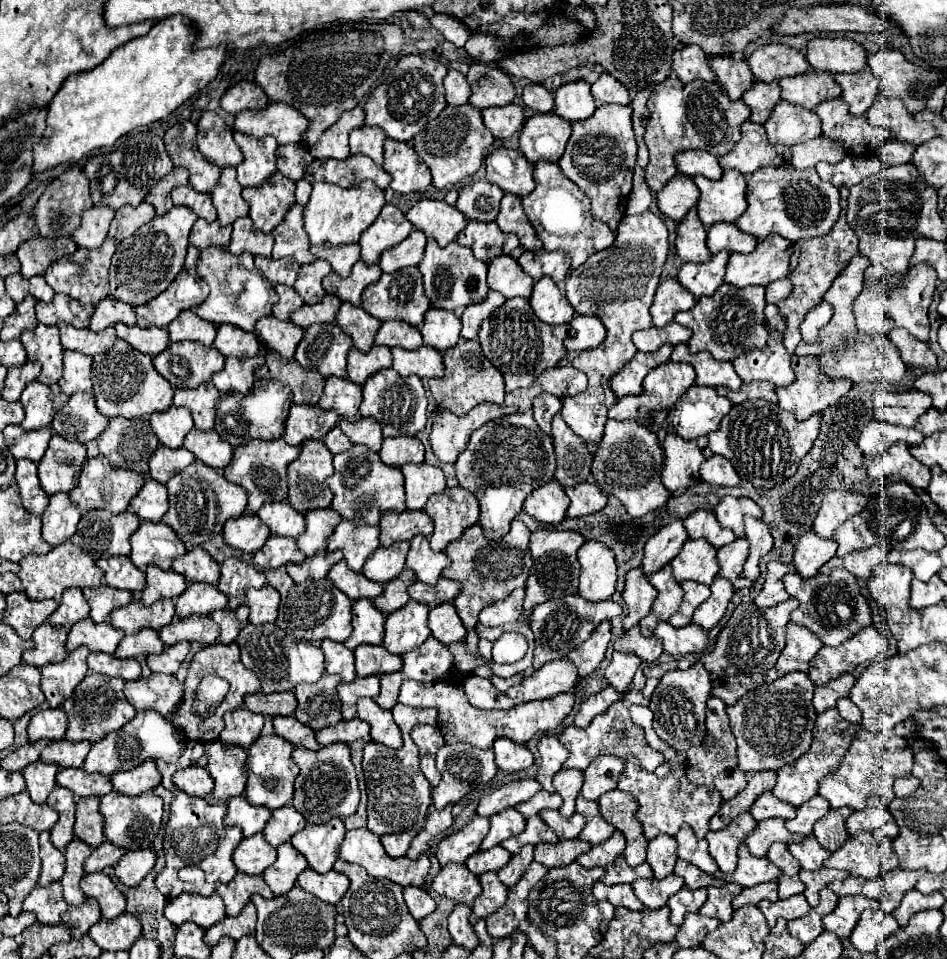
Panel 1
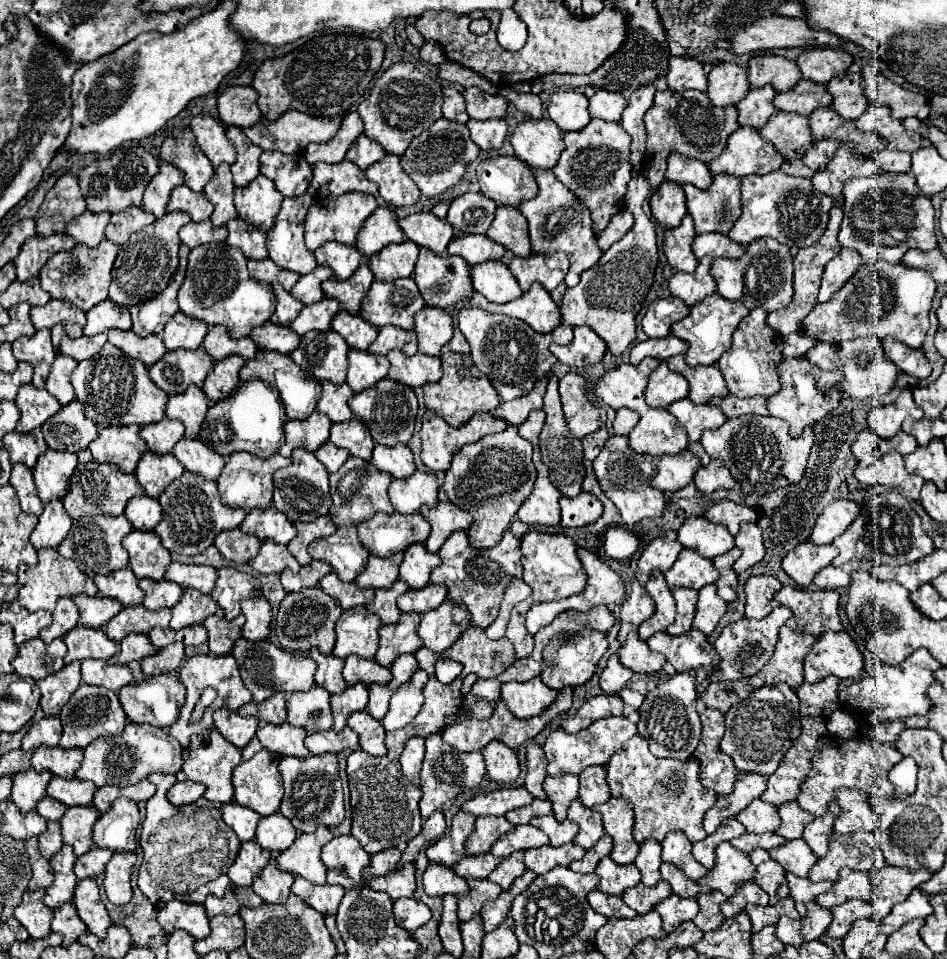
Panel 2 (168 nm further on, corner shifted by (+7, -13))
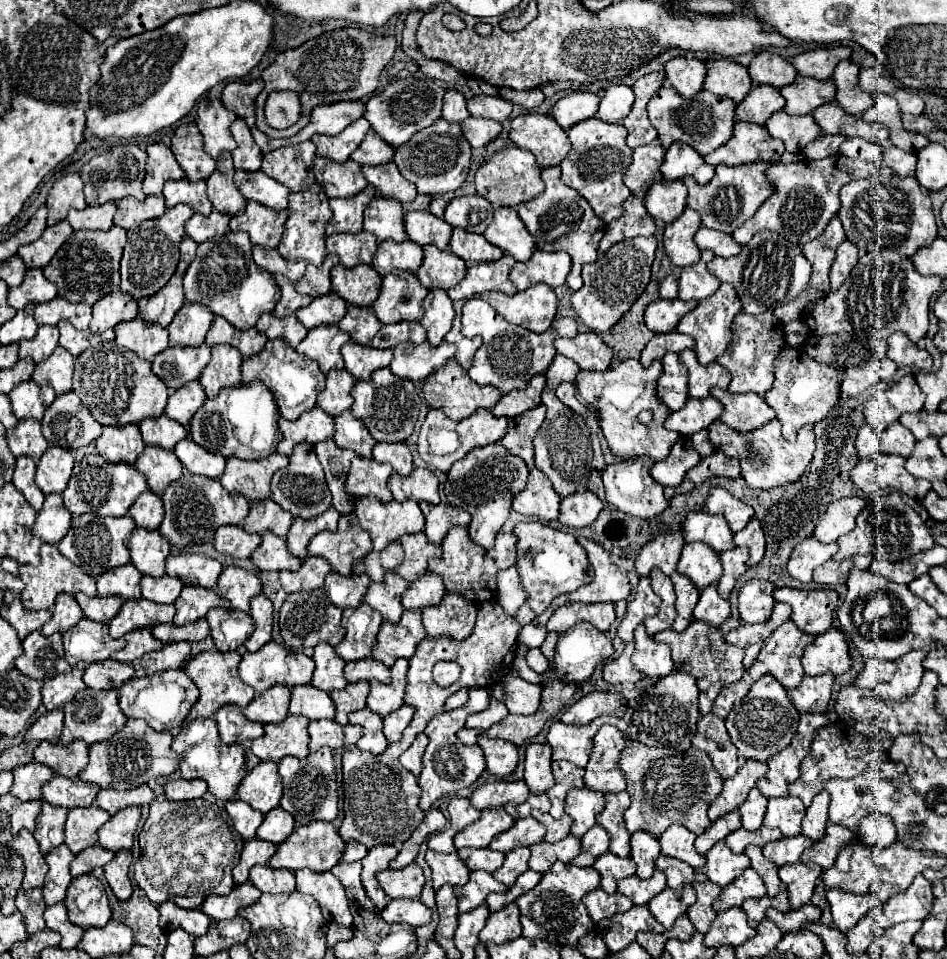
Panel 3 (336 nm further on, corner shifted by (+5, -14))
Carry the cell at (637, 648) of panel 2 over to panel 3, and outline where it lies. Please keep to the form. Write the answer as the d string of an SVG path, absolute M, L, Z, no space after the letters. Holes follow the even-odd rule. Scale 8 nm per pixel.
M644 624L636 628L634 642L636 642L636 650L632 662L640 672L644 672L648 678L662 678L672 672L674 664L670 656L670 646L654 642L654 638L646 634Z

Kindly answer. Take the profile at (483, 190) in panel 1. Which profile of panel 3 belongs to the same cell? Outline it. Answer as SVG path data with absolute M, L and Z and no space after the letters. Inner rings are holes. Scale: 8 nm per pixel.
M476 194L476 196L460 196L450 200L444 212L444 220L450 226L458 226L474 234L482 234L490 224L492 214L494 214L492 204Z

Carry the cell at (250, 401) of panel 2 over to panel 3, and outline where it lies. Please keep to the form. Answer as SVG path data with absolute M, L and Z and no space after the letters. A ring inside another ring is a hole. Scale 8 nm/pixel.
M262 382L222 388L218 396L206 398L202 408L192 416L190 438L212 454L222 454L224 458L236 456L242 460L260 460L276 452L276 444L280 442L278 418L274 394L270 394Z

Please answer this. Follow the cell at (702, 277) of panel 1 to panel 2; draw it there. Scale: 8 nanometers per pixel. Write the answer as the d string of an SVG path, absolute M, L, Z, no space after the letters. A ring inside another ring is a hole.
M714 257L700 259L700 265L694 273L674 273L670 277L670 293L680 297L688 307L700 303L704 297L712 295L716 291L714 277L710 273L714 263Z

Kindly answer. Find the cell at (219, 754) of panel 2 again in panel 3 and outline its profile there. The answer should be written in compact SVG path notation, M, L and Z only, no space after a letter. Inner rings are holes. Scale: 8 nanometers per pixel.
M214 716L208 718L194 718L188 720L180 734L172 742L172 750L182 758L180 760L180 774L186 780L200 778L206 780L208 790L220 798L220 800L232 800L238 784L246 776L246 756L244 756L244 746L238 744L224 744L220 740L216 720Z

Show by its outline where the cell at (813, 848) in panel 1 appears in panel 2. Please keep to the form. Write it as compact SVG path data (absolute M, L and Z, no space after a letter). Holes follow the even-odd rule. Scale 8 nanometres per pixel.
M804 839L786 841L782 847L772 849L770 857L778 861L786 869L786 873L794 873L798 877L808 877L812 865L816 865L818 861L818 857L812 853Z

